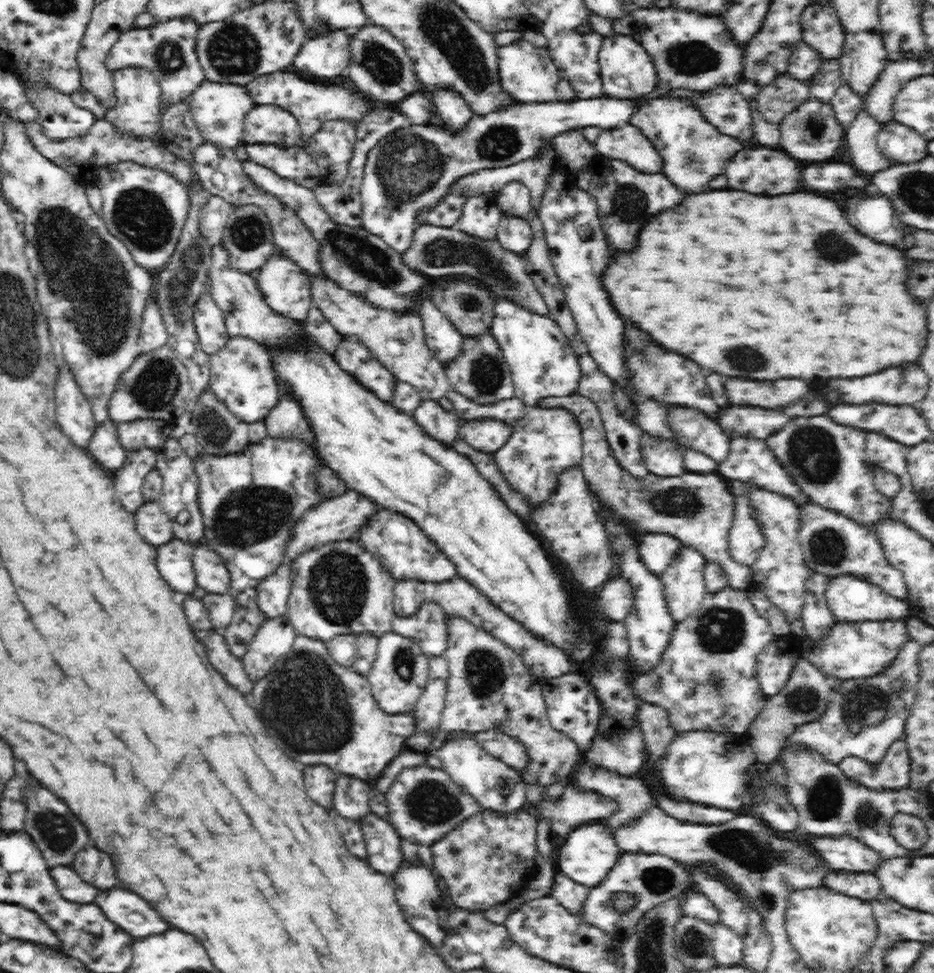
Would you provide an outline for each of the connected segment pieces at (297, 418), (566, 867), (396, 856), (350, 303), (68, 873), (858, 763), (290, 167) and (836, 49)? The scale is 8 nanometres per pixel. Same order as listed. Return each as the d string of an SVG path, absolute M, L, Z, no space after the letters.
M290 394L282 396L279 403L264 418L268 425L268 435L278 437L279 435L300 435L308 443L312 444L312 434L309 425L304 420L304 415L300 413L300 407L292 399Z
M596 818L596 822L594 824L592 822L593 820L585 821L568 833L564 845L560 848L559 859L555 863L557 870L563 871L572 880L584 883L588 887L602 882L608 870L614 866L616 858L622 853L615 830L609 827L609 821Z
M370 814L360 820L366 846L368 864L382 874L396 874L405 864L400 836L390 822Z
M312 278L313 302L324 311L324 316L342 334L357 336L383 363L392 371L398 381L413 384L423 399L440 400L448 398L457 410L457 416L462 420L472 418L496 418L514 426L522 418L523 402L516 397L502 398L488 404L478 406L472 399L460 394L447 377L446 365L432 354L426 342L422 317L412 313L397 313L382 310L371 305L364 298L349 290L344 290L335 281Z
M66 866L52 868L52 878L56 878L58 890L70 902L88 904L88 902L94 902L100 896L100 890L93 884L90 884L90 882L82 880L80 874L74 872L72 868L66 868Z
M898 734L898 738L888 744L884 756L878 762L848 754L837 765L848 778L868 788L900 788L908 784L908 756L905 734Z
M245 143L248 160L268 167L276 174L306 184L312 189L321 180L318 165L302 146L280 146L268 143Z
M810 6L801 15L803 40L813 46L824 59L840 58L844 50L845 32L840 18L831 6Z

